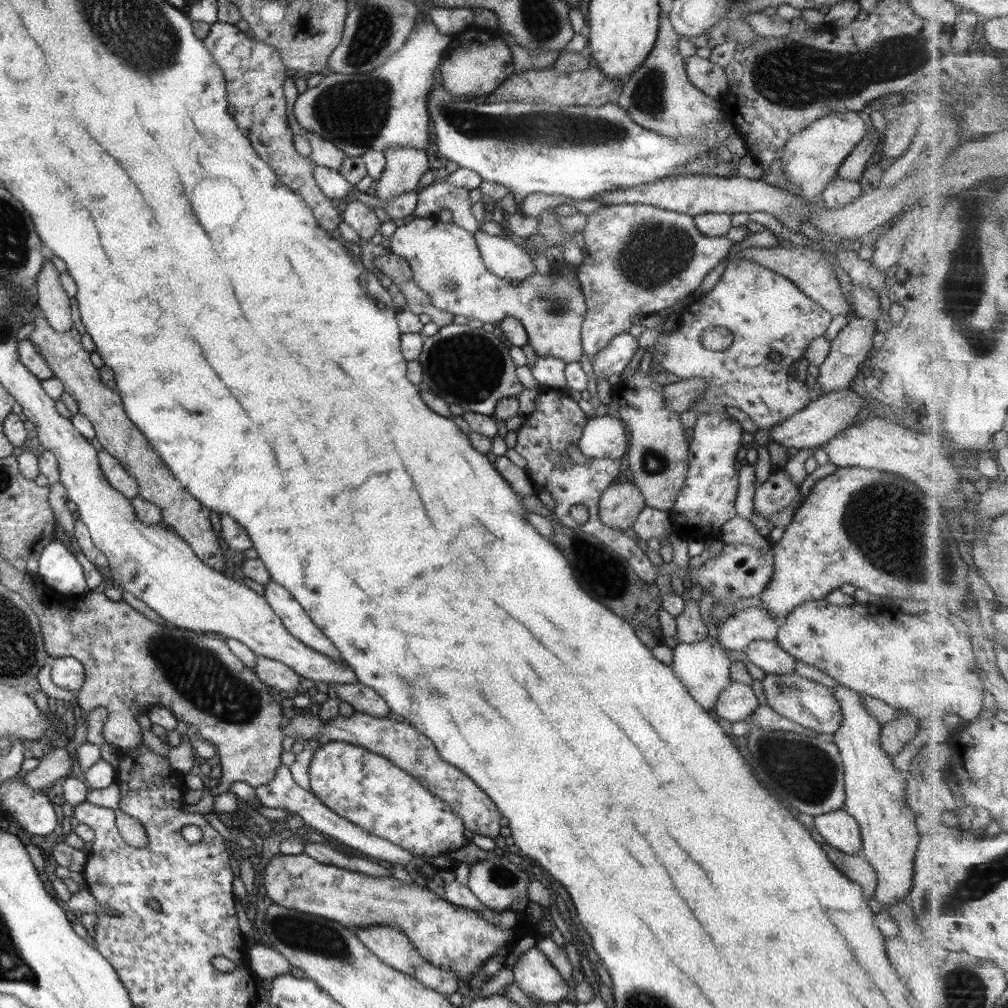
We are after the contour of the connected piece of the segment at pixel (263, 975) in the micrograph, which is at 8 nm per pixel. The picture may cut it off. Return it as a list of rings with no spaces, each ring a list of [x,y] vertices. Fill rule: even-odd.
[[[256,942],[252,948],[248,948],[247,958],[251,970],[260,980],[274,979],[290,973],[290,964],[285,956],[260,942]]]

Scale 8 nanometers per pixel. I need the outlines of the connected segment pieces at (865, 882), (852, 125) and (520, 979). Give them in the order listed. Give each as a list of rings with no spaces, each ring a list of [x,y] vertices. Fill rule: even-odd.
[[[824,842],[821,847],[828,855],[830,862],[847,876],[857,882],[863,888],[863,895],[867,901],[874,899],[877,887],[877,872],[861,854],[846,854],[828,843]]]
[[[846,111],[823,116],[787,138],[782,172],[786,178],[800,187],[799,196],[805,204],[819,204],[822,191],[835,178],[838,167],[848,158],[848,154],[867,135],[864,120],[854,111]]]
[[[537,946],[520,955],[512,968],[512,974],[514,984],[520,987],[522,992],[546,1004],[565,1001],[570,992],[567,981]]]

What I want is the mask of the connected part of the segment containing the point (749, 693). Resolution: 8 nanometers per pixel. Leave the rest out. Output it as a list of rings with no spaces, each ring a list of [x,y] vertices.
[[[734,680],[720,693],[715,704],[716,714],[732,723],[748,719],[758,707],[751,685]]]

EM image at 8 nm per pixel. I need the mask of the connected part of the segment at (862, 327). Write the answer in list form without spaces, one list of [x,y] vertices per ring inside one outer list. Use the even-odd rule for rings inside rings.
[[[858,317],[849,321],[837,336],[831,340],[830,352],[826,360],[819,366],[819,373],[815,378],[818,386],[820,386],[820,392],[817,396],[850,387],[850,382],[854,380],[858,370],[862,367],[862,362],[869,356],[868,352],[874,351],[872,338],[875,331],[876,324],[874,322],[867,318]]]

